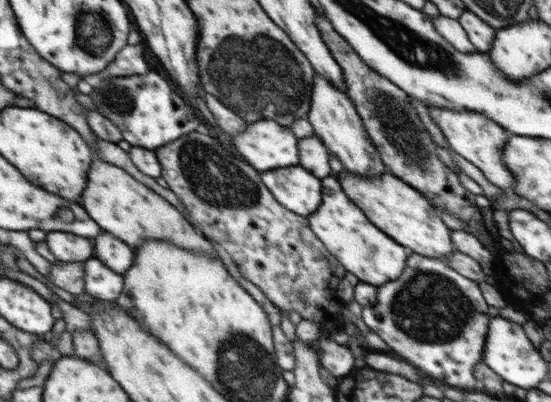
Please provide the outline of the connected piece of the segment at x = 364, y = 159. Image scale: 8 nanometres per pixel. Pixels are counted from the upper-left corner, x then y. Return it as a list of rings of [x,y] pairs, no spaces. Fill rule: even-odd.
[[[320,74],[313,75],[311,103],[307,114],[308,121],[314,128],[315,135],[342,161],[346,171],[357,176],[379,176],[384,173],[385,165],[376,146],[370,141],[356,107],[346,93],[341,92]]]

